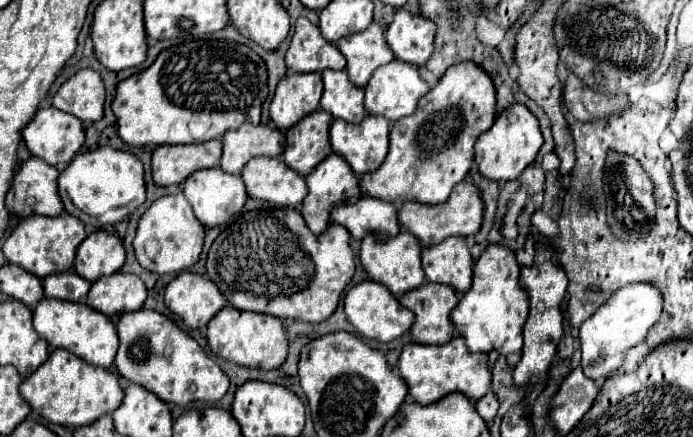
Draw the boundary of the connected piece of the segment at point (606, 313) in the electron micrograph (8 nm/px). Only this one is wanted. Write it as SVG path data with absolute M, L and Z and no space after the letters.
M635 282L619 288L613 296L599 306L599 310L587 318L579 328L581 340L581 366L593 380L605 380L611 376L623 358L623 352L645 340L649 328L659 320L663 312L663 296L649 282Z

